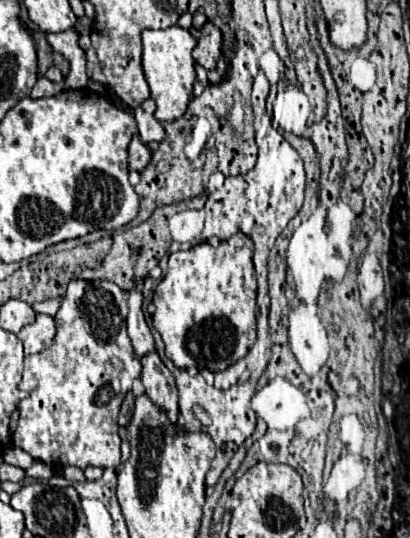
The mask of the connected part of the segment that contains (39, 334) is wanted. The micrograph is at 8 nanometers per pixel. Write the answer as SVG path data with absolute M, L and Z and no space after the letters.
M36 314L36 322L30 326L24 326L18 334L18 338L24 344L24 354L36 354L42 352L50 342L54 340L56 324L54 318L48 314Z

